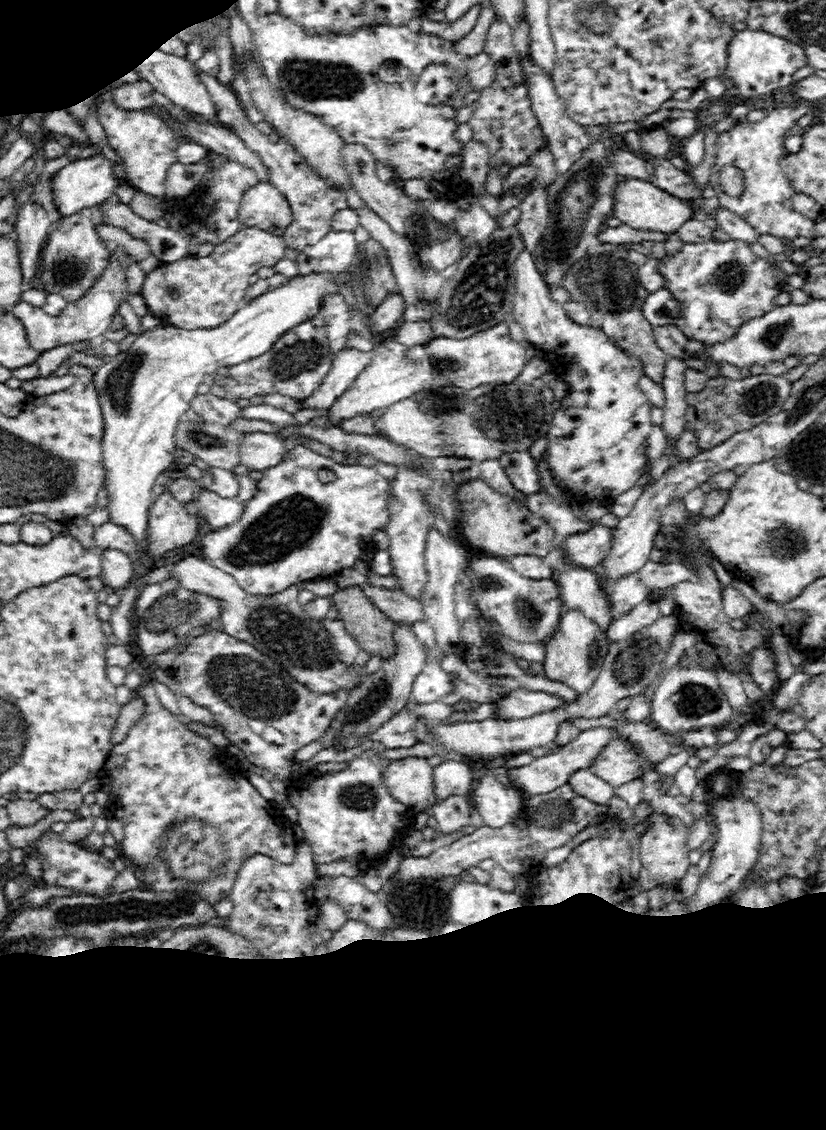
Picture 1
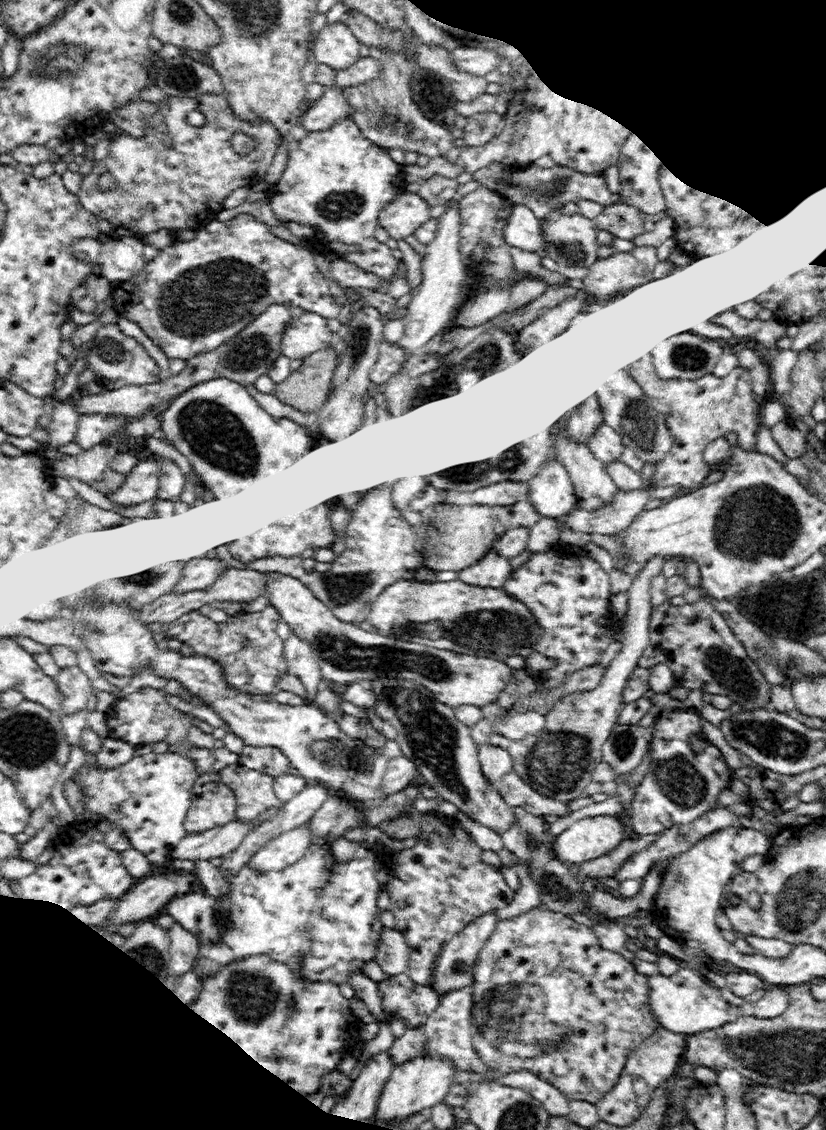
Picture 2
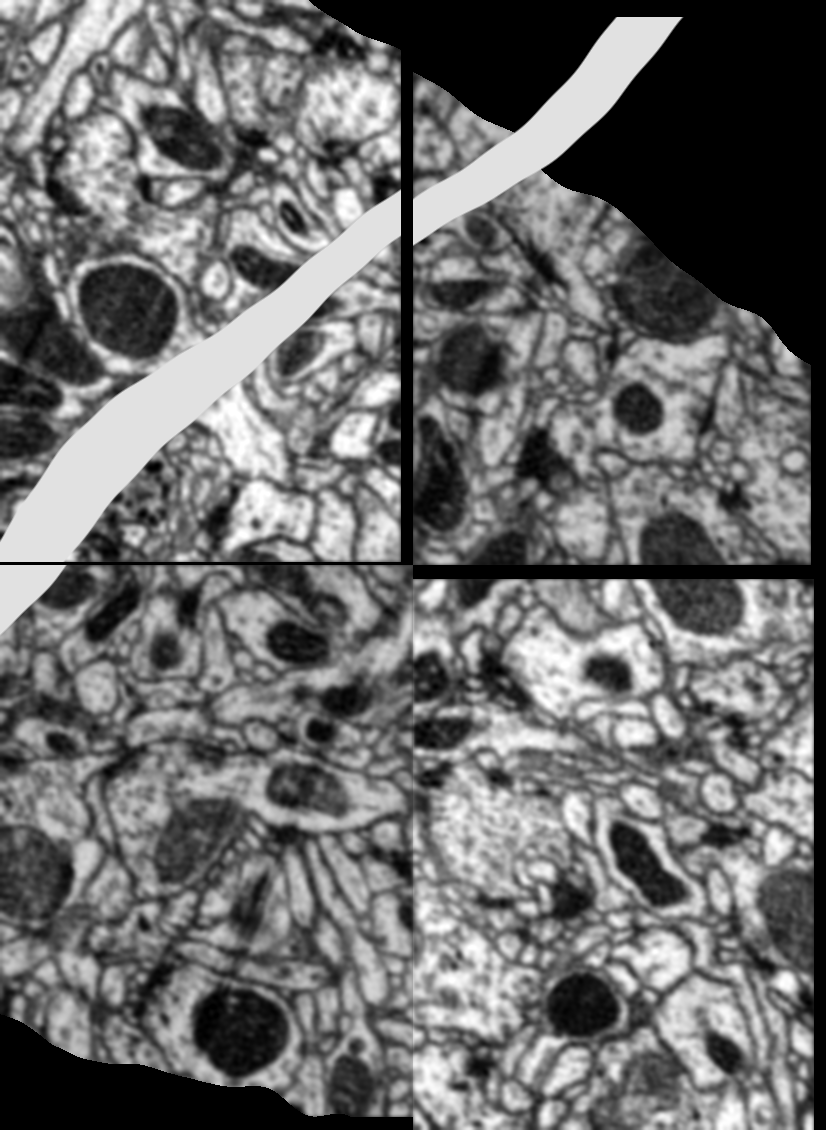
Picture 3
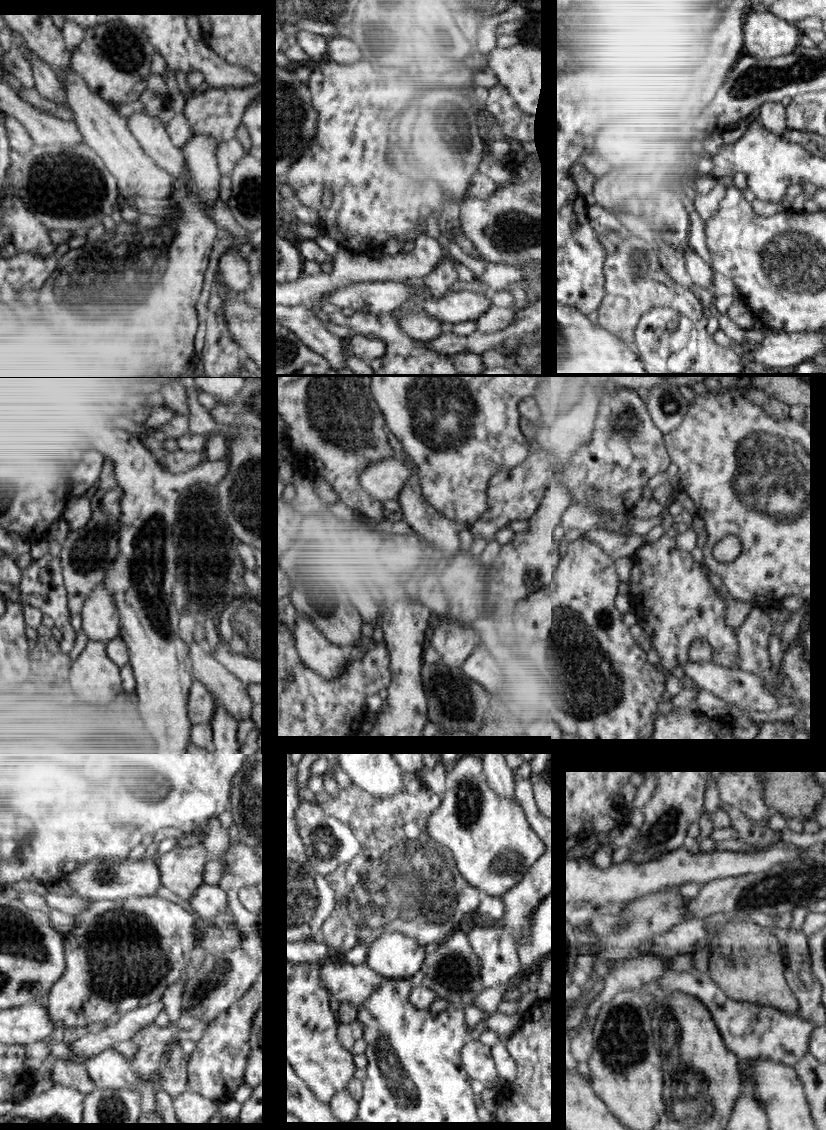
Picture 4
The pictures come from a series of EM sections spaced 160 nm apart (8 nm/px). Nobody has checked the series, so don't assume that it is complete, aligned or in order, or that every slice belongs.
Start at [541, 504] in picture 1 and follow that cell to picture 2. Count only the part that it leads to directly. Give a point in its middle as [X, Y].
[611, 518]

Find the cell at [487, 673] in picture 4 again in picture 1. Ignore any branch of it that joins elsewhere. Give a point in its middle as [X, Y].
[109, 536]

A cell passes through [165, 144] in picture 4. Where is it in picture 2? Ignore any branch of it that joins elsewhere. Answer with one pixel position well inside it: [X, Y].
[196, 846]

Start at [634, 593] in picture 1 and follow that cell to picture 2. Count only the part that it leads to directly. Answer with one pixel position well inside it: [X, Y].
[606, 444]

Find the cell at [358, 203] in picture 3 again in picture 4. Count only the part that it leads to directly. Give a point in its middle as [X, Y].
[193, 1112]

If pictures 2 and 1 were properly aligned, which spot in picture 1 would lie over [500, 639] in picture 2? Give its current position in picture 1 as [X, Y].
[538, 404]

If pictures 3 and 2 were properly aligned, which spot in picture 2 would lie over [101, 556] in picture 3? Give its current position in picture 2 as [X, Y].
[678, 719]

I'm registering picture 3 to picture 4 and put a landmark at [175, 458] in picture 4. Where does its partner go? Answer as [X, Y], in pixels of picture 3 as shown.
[164, 456]

